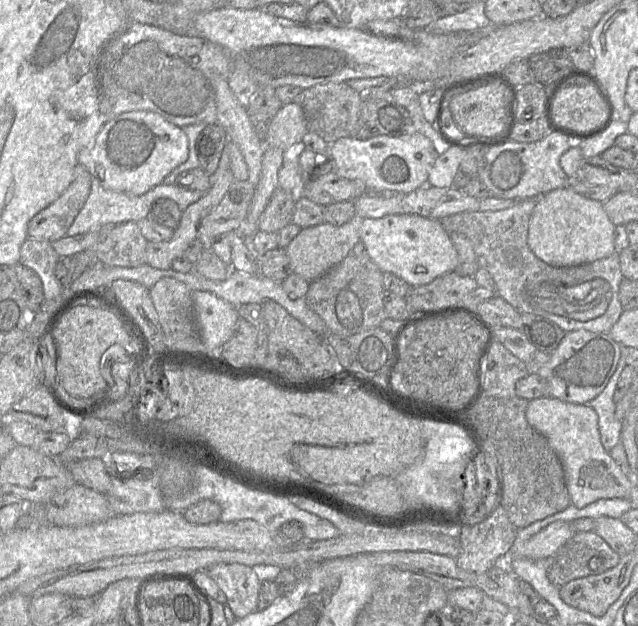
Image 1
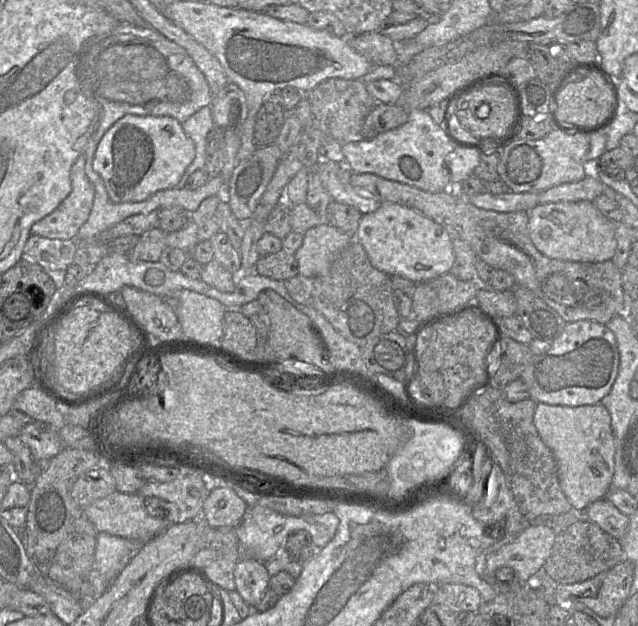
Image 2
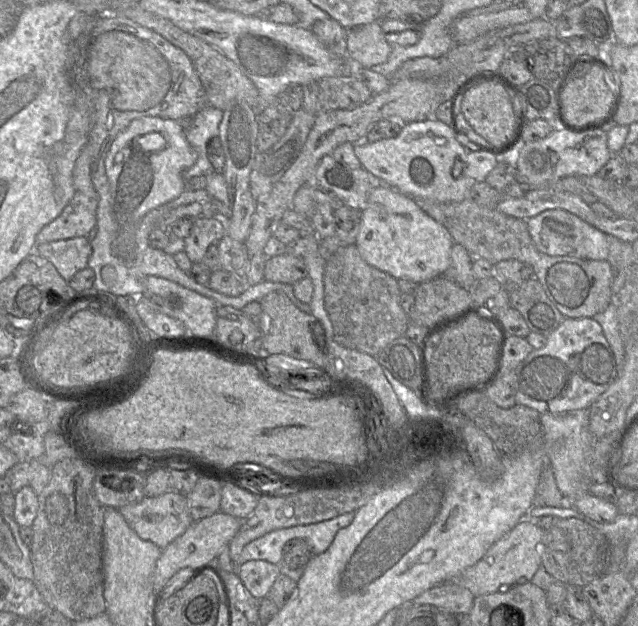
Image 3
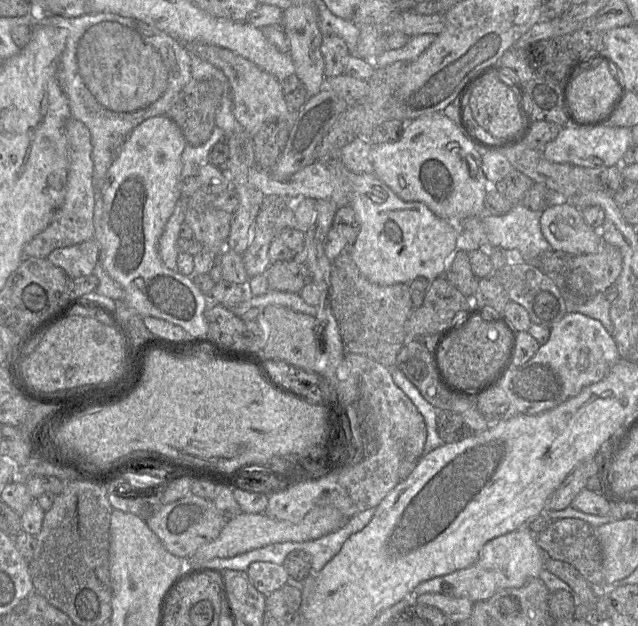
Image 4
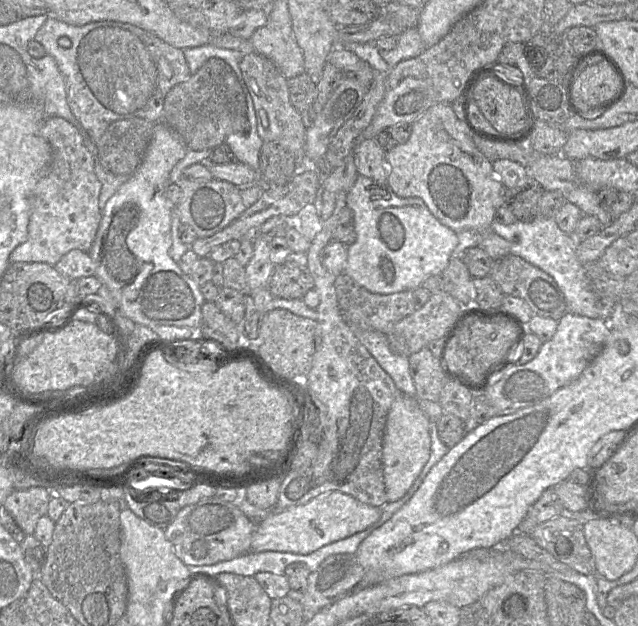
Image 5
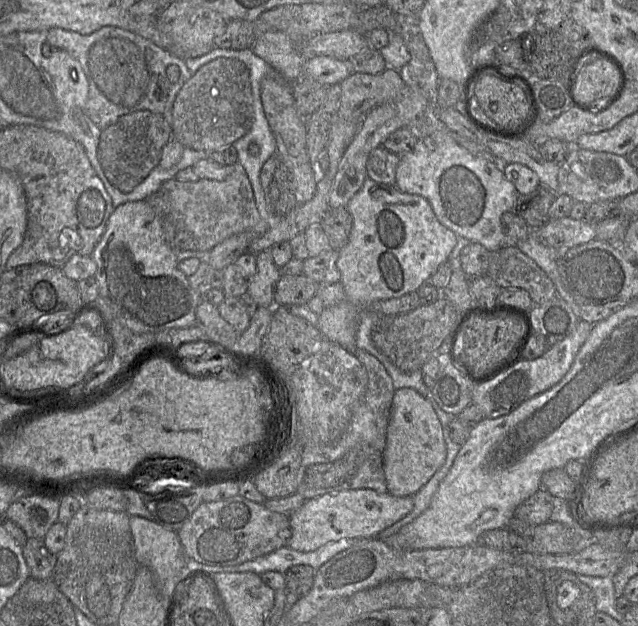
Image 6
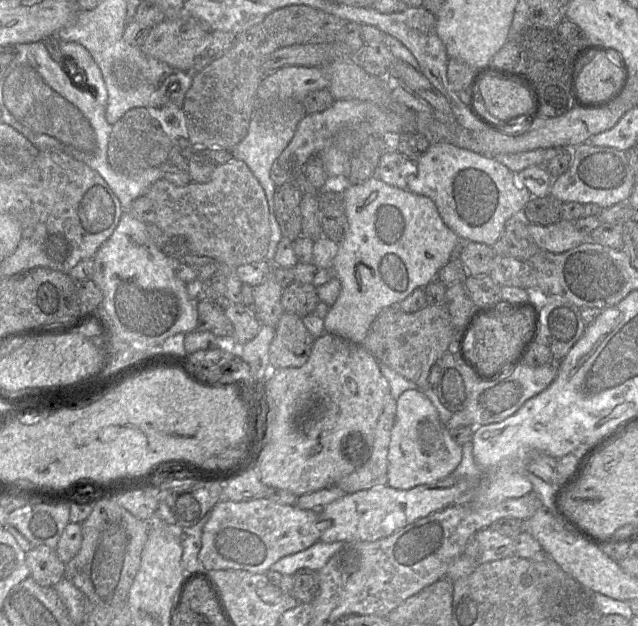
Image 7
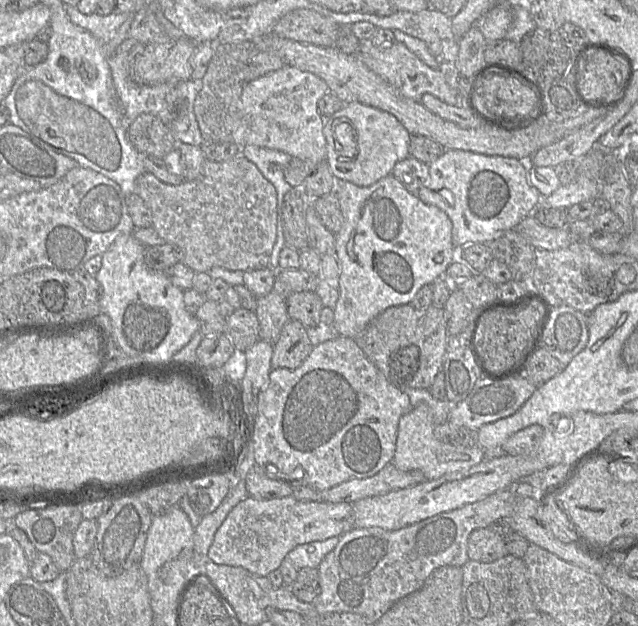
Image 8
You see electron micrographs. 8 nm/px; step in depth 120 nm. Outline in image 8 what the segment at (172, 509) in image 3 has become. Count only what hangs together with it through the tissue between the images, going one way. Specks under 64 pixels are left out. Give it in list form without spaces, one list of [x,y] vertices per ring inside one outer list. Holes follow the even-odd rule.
[[[292,495],[272,500],[248,496],[228,514],[215,533],[208,558],[216,564],[240,566],[259,576],[278,569],[296,546],[340,537],[351,527],[352,503],[299,501]]]

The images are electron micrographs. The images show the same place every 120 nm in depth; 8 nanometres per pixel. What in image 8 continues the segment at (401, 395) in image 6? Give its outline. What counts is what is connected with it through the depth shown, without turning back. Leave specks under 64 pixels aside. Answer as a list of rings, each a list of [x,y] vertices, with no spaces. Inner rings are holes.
[[[425,403],[418,404],[401,416],[391,463],[400,471],[420,470],[426,480],[435,480],[446,474],[467,470],[485,459],[485,451],[480,446],[462,447],[443,442],[434,435],[434,427],[431,411]]]

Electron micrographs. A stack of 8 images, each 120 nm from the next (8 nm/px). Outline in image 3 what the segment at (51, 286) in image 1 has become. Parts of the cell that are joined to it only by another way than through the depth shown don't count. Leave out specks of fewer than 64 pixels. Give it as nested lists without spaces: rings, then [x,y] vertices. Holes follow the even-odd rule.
[[[75,237],[35,246],[35,252],[53,264],[61,277],[69,282],[88,265],[92,253],[89,237]]]

